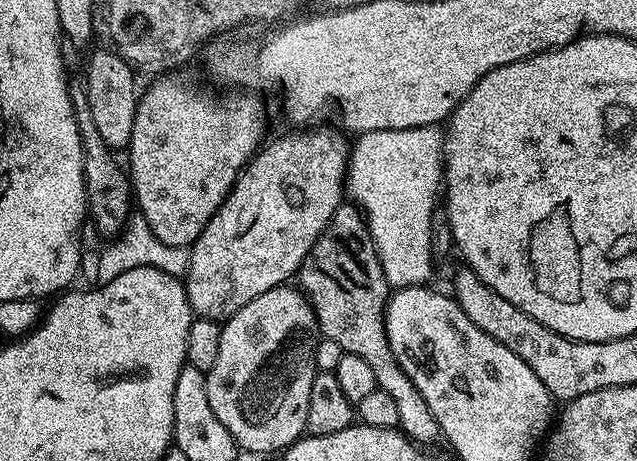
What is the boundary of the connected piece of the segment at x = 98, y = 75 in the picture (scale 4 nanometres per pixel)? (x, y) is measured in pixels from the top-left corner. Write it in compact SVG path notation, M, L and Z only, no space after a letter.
M103 48L91 56L86 64L86 78L84 85L88 96L88 108L92 121L96 124L96 132L100 132L100 137L104 139L104 144L115 152L125 151L132 140L132 124L136 120L136 108L140 97L140 85L136 79L136 71L133 66L125 62L114 50Z

